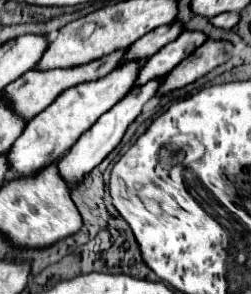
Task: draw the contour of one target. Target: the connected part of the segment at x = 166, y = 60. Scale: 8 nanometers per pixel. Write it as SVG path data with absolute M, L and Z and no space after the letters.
M185 32L177 40L169 42L159 54L151 56L143 70L139 70L139 78L135 80L135 86L143 86L151 80L163 78L167 72L171 72L181 60L185 60L195 48L199 48L205 42L205 34L201 32Z

